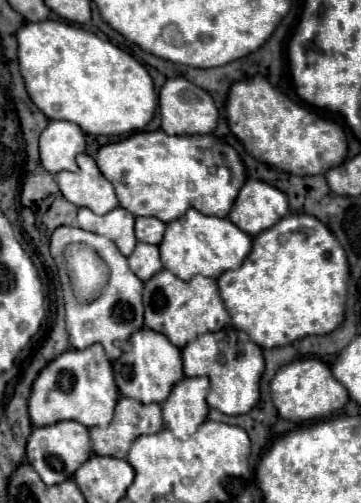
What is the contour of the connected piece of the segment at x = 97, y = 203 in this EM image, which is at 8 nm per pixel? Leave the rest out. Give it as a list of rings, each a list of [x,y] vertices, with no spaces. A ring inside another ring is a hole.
[[[82,153],[76,157],[80,167],[78,173],[62,171],[56,175],[56,183],[66,197],[76,207],[86,207],[94,213],[108,213],[118,207],[118,199],[110,181],[106,181],[96,167],[96,161]]]

